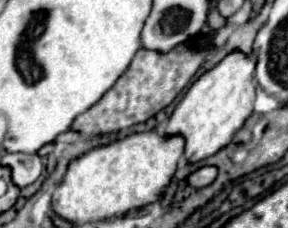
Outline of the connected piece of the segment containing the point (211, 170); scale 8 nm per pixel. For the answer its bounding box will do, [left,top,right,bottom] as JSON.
[186,166,218,188]

